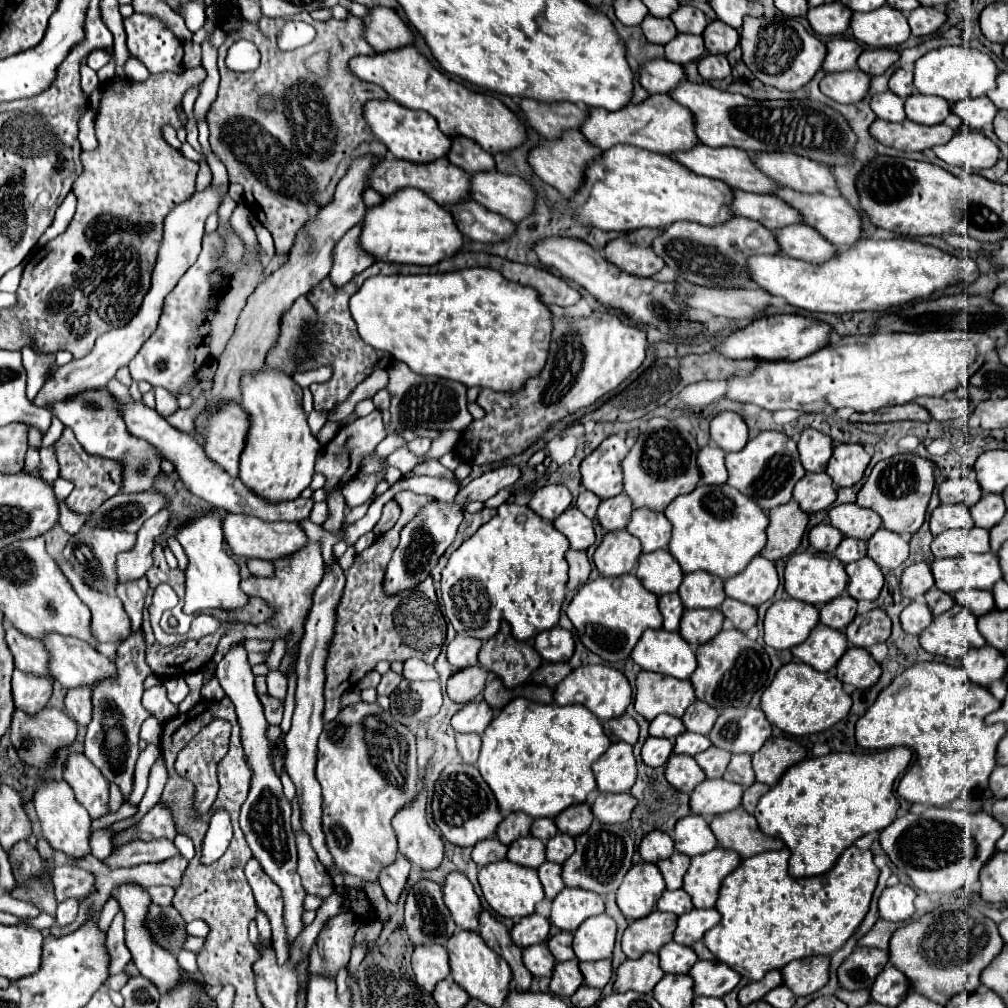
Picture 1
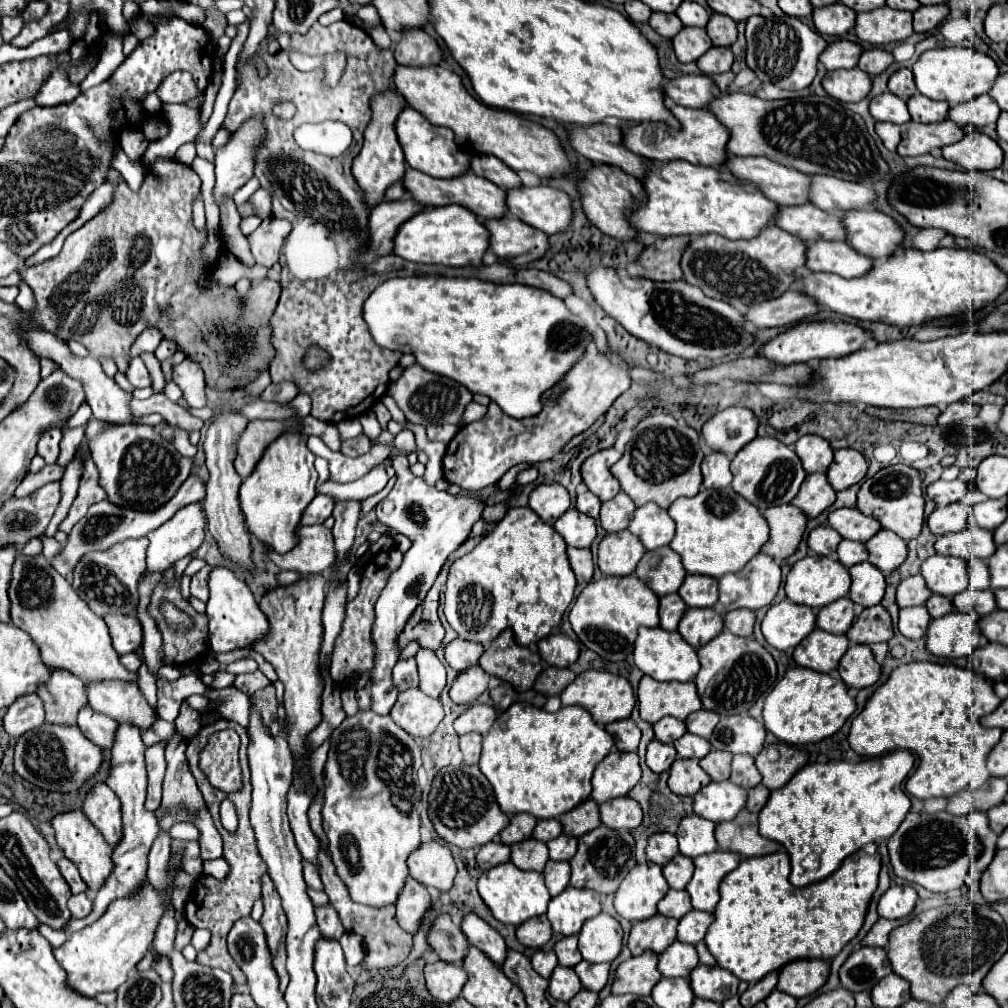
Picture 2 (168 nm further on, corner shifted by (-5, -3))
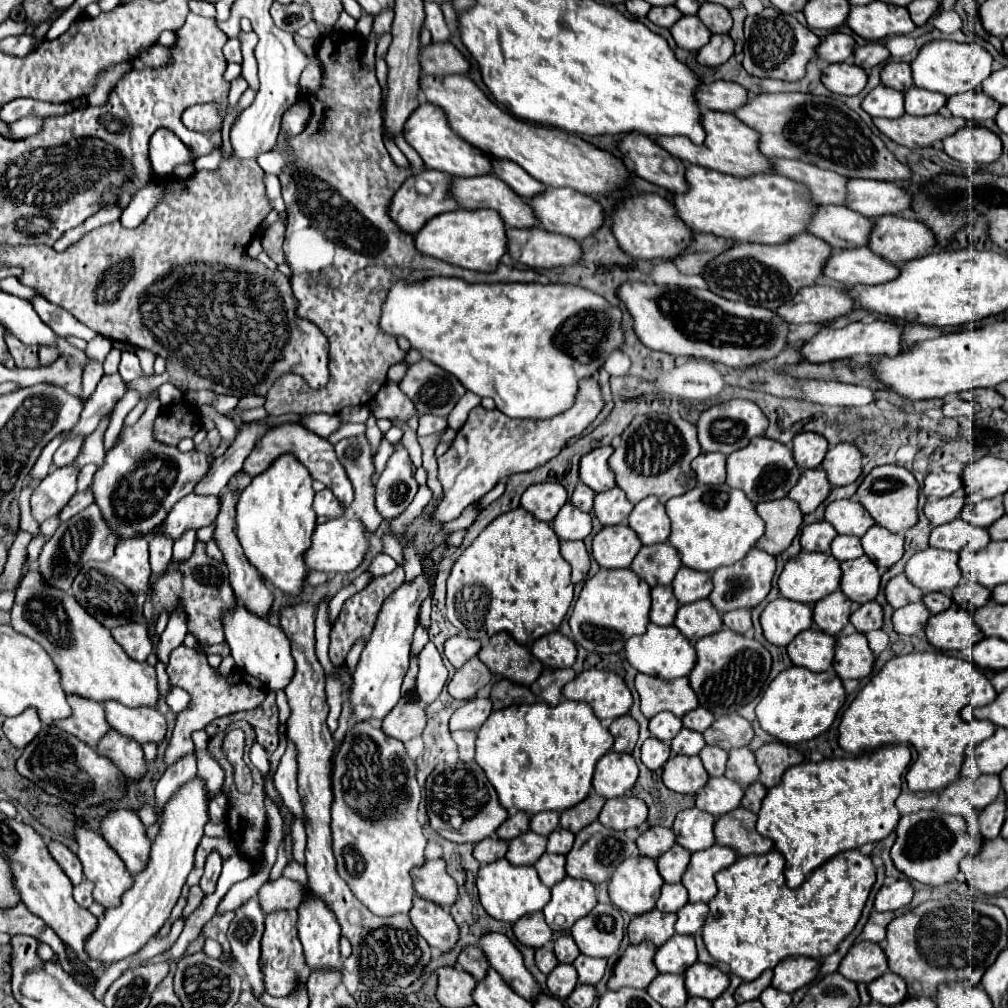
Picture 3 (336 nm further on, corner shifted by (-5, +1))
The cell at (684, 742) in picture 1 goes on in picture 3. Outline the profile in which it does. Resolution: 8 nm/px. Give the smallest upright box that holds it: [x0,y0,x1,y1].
[672,729,704,755]

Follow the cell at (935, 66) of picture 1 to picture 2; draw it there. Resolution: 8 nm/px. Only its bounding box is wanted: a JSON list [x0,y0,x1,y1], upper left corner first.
[914,47,998,105]

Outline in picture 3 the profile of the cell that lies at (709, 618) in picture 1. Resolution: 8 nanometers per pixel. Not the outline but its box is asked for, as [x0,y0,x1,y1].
[674,599,722,643]

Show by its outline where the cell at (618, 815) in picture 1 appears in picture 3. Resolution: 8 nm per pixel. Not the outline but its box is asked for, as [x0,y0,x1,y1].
[598,795,648,831]

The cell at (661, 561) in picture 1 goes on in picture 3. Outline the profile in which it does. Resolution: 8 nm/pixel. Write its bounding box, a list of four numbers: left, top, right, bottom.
[630,543,682,587]

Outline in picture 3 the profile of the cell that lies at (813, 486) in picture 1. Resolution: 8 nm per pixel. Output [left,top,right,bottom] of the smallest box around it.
[788,467,832,513]

